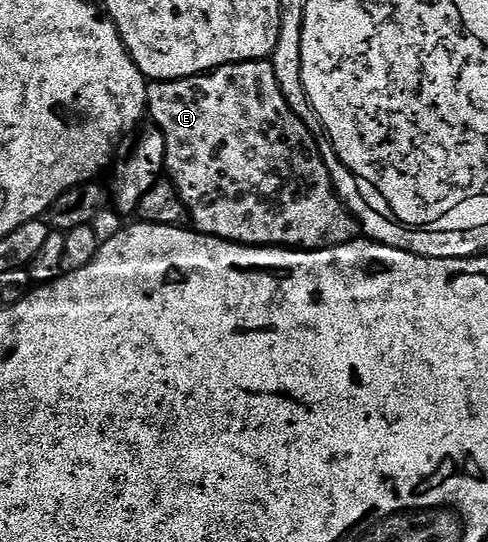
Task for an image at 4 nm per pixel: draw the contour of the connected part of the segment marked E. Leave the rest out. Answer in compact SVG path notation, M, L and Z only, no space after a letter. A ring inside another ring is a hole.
M270 61L232 62L229 66L218 66L217 69L192 78L178 78L176 82L151 82L147 88L147 109L150 121L165 136L167 149L166 173L171 183L178 188L187 206L187 213L194 229L201 234L211 234L214 238L224 238L227 242L237 242L240 246L257 246L260 248L298 248L300 250L328 250L330 246L340 246L354 242L360 237L359 222L355 215L343 205L343 200L331 183L331 173L322 156L315 138L305 128L305 124L289 108L281 88L277 84L275 70Z

